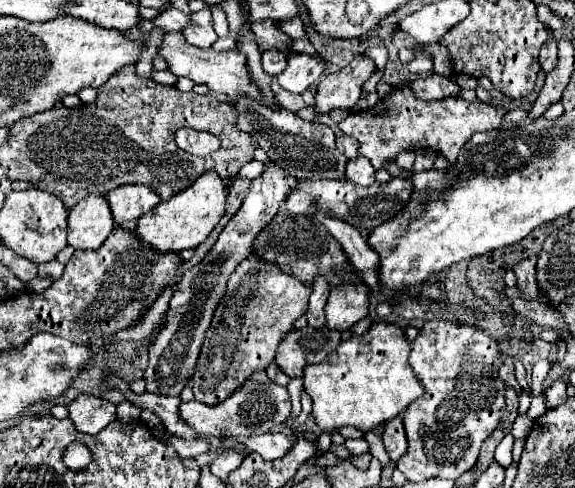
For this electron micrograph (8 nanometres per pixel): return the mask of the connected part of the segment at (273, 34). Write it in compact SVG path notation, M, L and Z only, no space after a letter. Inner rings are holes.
M272 20L254 22L254 24L252 24L252 32L256 34L256 42L258 42L258 48L260 48L262 52L266 52L268 48L280 48L282 52L290 54L290 52L286 50L286 44L292 42L292 38L286 36L284 32L280 32L278 26L276 26L276 22L272 22Z

